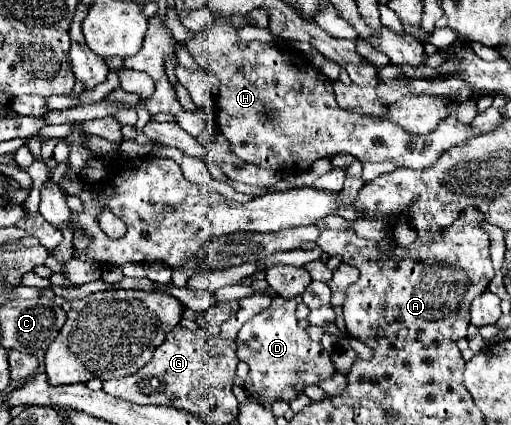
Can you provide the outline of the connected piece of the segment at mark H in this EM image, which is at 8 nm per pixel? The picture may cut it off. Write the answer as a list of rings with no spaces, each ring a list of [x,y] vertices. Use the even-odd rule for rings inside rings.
[[[230,24],[204,30],[202,38],[188,42],[188,50],[200,68],[208,69],[222,80],[218,128],[230,142],[230,150],[246,164],[297,174],[328,154],[352,154],[360,162],[390,160],[398,168],[424,170],[448,148],[484,134],[452,116],[444,118],[434,132],[422,136],[404,132],[404,128],[390,120],[342,110],[334,98],[334,82],[324,78],[322,72],[304,64],[300,58],[294,60],[278,46],[250,42],[246,48],[236,48],[236,32],[238,28]],[[300,136],[310,136],[310,141],[303,140],[309,144],[300,144]],[[288,163],[291,169],[284,168]]]

